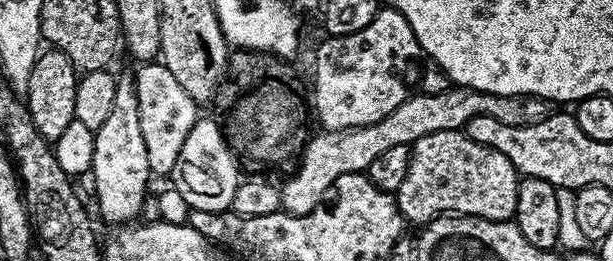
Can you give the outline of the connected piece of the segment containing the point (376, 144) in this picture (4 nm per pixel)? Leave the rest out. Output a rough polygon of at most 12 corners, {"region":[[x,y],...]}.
{"region":[[454,85],[412,94],[389,117],[308,138],[282,210],[309,213],[337,177],[377,153],[473,117],[524,127],[552,104]]}

